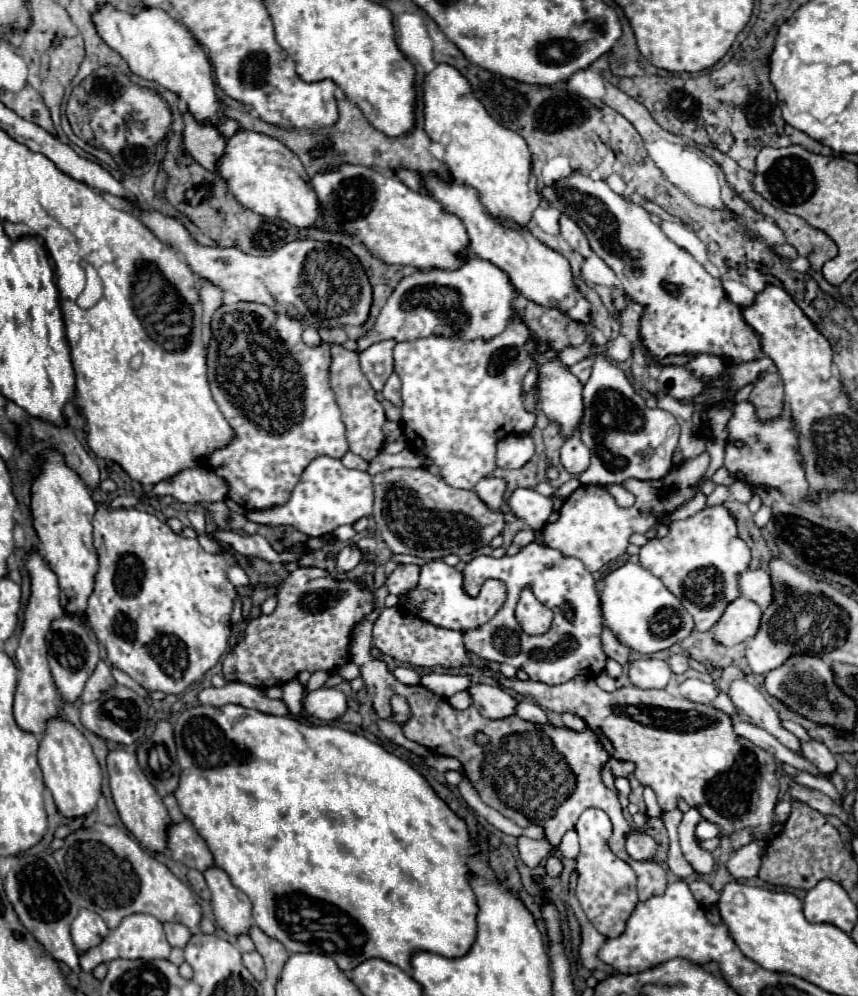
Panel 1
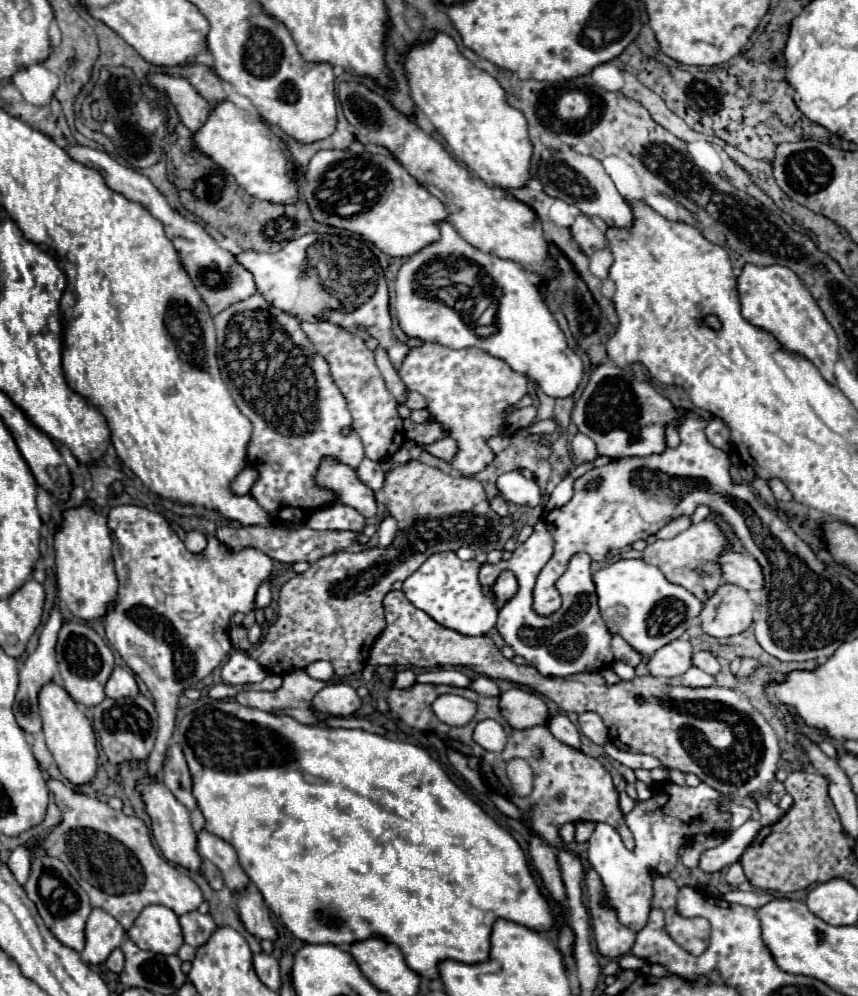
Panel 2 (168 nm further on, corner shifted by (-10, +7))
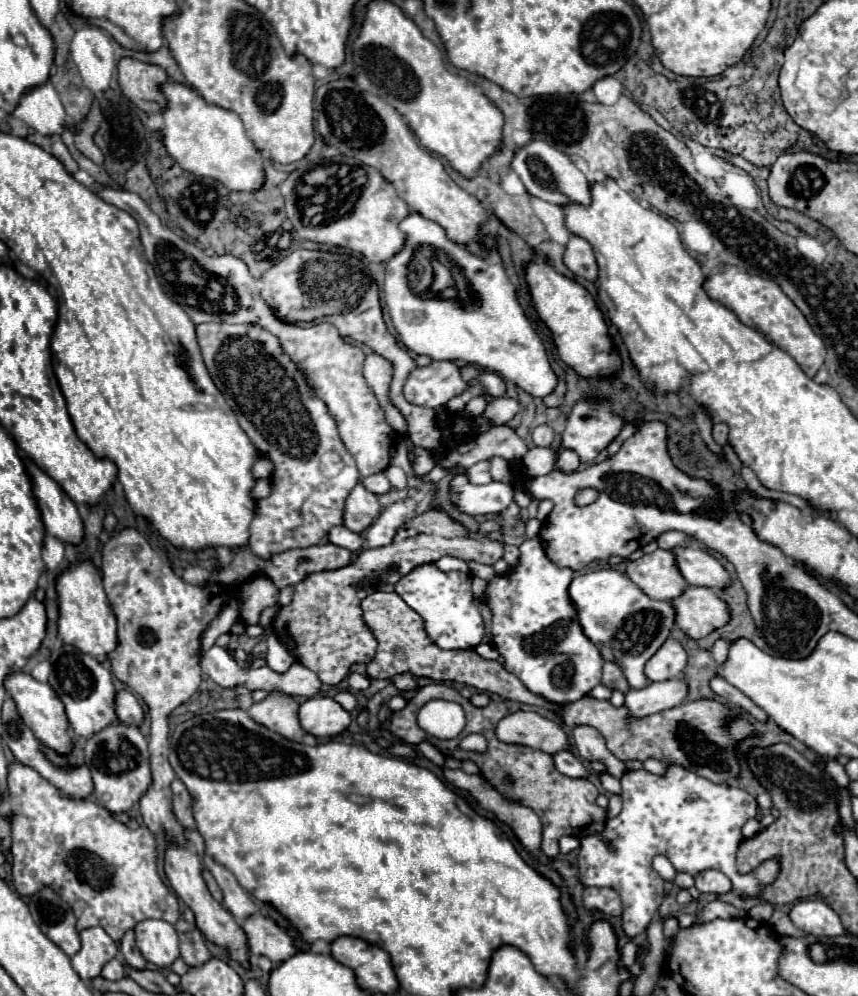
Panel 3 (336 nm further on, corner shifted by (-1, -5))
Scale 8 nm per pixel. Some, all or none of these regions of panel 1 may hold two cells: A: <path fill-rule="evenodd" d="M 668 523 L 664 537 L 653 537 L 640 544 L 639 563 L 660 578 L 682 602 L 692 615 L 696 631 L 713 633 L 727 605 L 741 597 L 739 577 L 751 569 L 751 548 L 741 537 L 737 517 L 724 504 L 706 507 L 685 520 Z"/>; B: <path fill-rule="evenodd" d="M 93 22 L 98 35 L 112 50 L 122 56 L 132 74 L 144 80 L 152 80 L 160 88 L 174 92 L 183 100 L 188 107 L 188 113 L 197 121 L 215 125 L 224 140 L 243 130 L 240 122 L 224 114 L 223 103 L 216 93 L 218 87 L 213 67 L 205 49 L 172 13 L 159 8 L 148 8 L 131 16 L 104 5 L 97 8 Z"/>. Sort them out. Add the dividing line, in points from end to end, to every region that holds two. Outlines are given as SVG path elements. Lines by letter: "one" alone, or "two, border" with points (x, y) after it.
A: one
B: one

